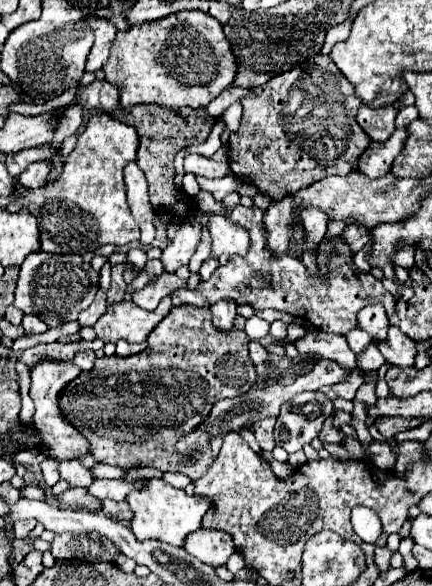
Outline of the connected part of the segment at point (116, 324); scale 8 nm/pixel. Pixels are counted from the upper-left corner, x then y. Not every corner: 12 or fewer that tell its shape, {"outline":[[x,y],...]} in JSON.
{"outline":[[171,297],[155,311],[115,303],[95,325],[105,343],[143,343],[171,311]]}

